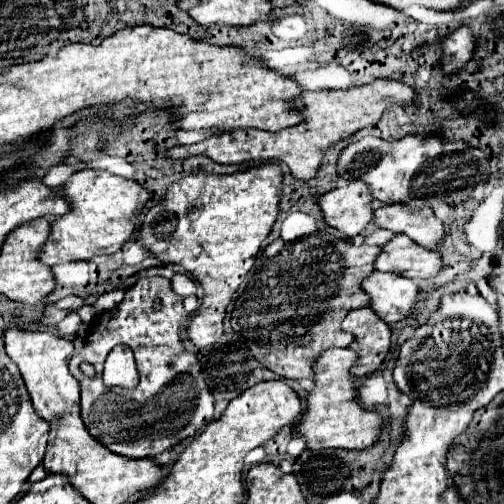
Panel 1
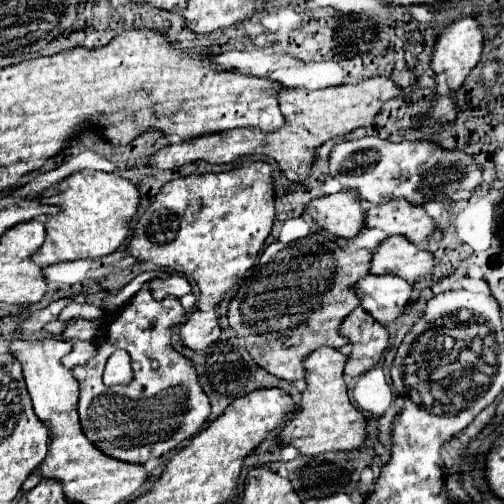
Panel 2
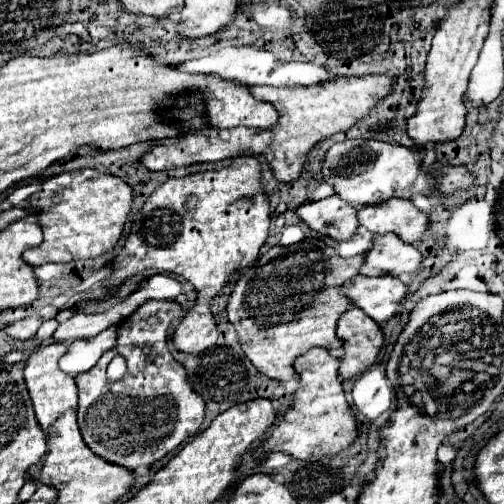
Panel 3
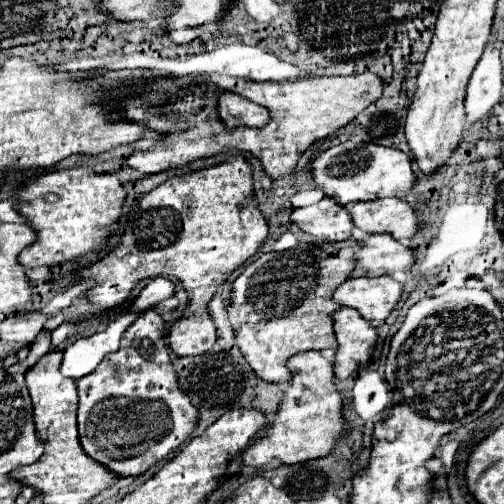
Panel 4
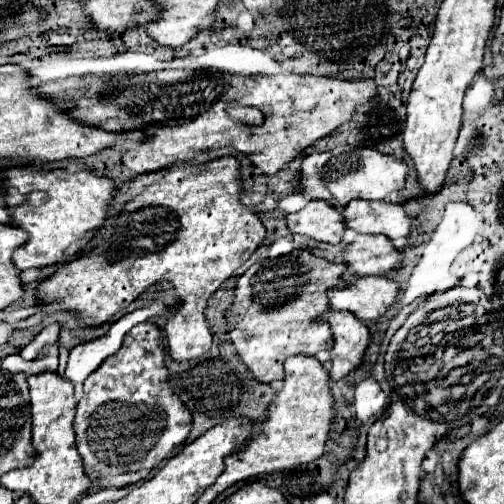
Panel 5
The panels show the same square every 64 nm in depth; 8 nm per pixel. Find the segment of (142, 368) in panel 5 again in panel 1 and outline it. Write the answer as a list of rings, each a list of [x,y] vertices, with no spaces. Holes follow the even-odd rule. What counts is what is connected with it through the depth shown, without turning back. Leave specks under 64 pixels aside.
[[[162,276],[138,278],[116,308],[102,312],[92,322],[84,348],[70,358],[70,372],[80,382],[82,390],[82,420],[88,432],[110,452],[128,458],[158,456],[184,438],[196,436],[212,420],[214,396],[204,380],[200,362],[184,348],[180,338],[188,320],[190,314],[184,310],[182,298],[172,290],[170,280]],[[156,298],[162,300],[160,312],[152,308]],[[116,344],[126,344],[134,350],[140,374],[140,384],[134,390],[106,388],[102,382],[106,354]],[[80,362],[96,366],[96,376],[92,380],[80,372]]]

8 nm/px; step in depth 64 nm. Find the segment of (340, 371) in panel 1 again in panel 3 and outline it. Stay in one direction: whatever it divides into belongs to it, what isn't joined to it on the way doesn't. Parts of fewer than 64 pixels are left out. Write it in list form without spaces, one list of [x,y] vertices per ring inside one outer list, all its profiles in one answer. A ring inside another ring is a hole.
[[[310,348],[308,352],[304,352],[302,356],[296,358],[294,368],[300,374],[300,388],[294,392],[294,402],[292,402],[290,410],[278,422],[278,426],[268,434],[268,438],[264,440],[264,446],[258,450],[258,454],[262,450],[288,452],[298,460],[310,460],[310,458],[318,458],[318,456],[324,456],[324,454],[338,454],[338,452],[350,448],[350,444],[358,438],[358,420],[356,420],[352,408],[348,406],[348,402],[344,398],[342,380],[340,380],[340,374],[338,374],[340,358],[334,358],[330,354],[330,350],[326,350],[326,348]]]

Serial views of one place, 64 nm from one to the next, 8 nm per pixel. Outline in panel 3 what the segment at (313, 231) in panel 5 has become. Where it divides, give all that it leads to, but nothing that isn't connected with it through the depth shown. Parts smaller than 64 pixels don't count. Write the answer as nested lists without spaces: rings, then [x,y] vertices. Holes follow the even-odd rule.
[[[336,194],[302,204],[298,216],[320,236],[332,236],[334,240],[350,240],[358,228],[356,208]]]

